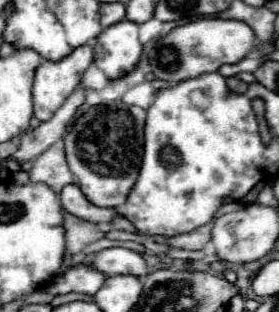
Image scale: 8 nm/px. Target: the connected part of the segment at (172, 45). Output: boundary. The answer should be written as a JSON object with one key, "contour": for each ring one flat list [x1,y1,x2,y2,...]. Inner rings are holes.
{"contour":[[218,16,200,17,192,23,174,27,166,37,158,39,148,51,148,61,156,79,180,83,202,73,218,71,224,63,238,63,254,49,256,37,252,29,242,21,226,21]]}

